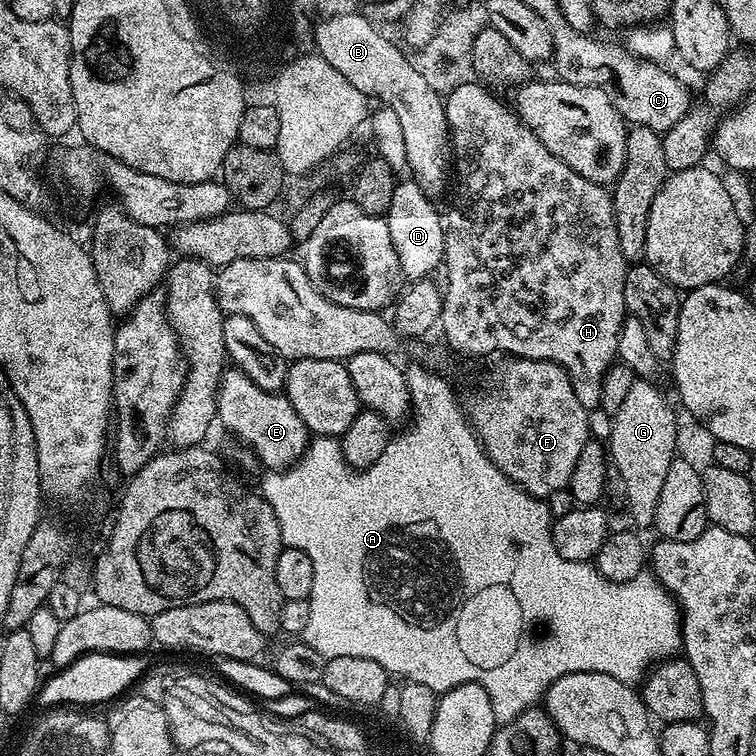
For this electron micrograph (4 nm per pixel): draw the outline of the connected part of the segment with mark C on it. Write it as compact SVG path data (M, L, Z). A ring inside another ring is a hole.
M552 28L552 50L555 75L564 82L583 82L588 86L606 86L608 97L616 105L617 112L633 125L666 133L674 122L687 114L690 107L688 92L676 76L663 72L657 63L637 59L635 56L607 48L596 40L579 36L572 28Z

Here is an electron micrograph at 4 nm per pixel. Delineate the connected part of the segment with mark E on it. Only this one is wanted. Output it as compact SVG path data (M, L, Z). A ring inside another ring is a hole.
M231 366L225 367L220 375L220 385L216 391L216 414L218 424L228 432L233 432L244 444L252 447L252 452L265 464L268 470L283 470L299 457L300 453L308 447L310 443L310 433L308 428L298 418L294 406L289 402L287 395L280 392L267 392L258 386L246 374L242 374Z

